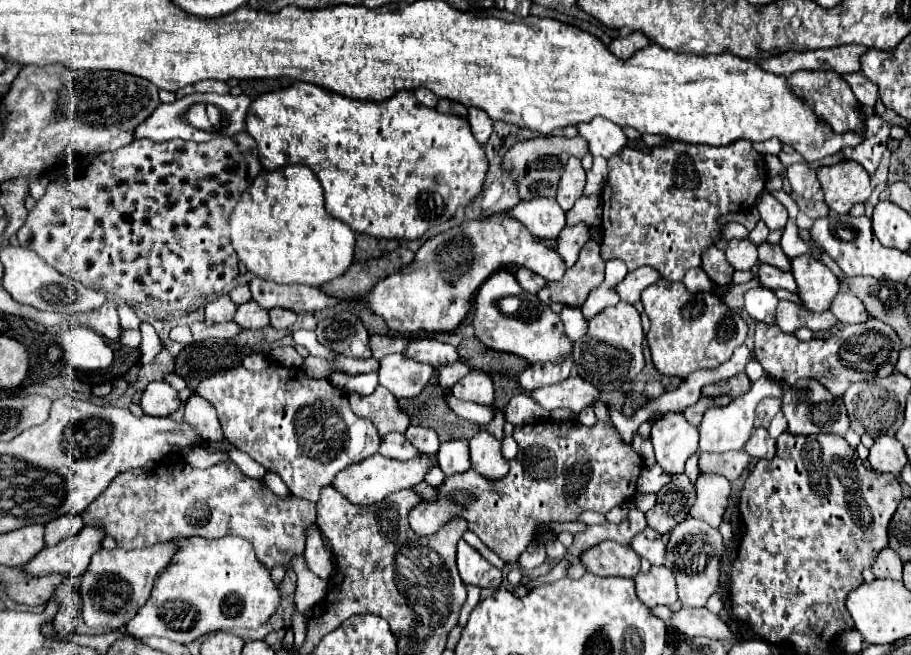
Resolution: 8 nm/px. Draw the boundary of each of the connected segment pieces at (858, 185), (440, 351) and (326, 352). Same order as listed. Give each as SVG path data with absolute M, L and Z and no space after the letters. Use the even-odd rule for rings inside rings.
M840 161L832 167L818 167L818 181L824 191L826 205L836 213L848 213L852 205L868 201L870 175L860 163Z
M432 337L410 339L408 341L408 349L404 351L404 355L408 355L410 359L416 359L416 361L432 363L434 367L458 361L456 347L452 347L448 343L440 343L440 341L432 339Z
M296 329L292 331L292 339L294 343L306 347L310 351L310 355L318 355L318 357L326 357L326 359L332 359L330 355L330 349L326 349L324 345L318 343L316 339L316 333L314 331L306 331L306 329Z

